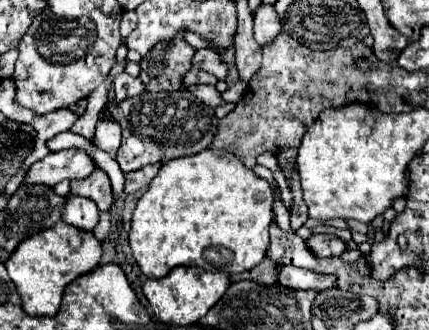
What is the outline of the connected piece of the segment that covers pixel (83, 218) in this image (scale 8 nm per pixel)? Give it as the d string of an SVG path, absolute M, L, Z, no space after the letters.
M69 194L65 198L65 206L63 206L63 222L91 232L95 228L95 224L99 222L99 210L97 210L95 202L91 202L89 198Z

